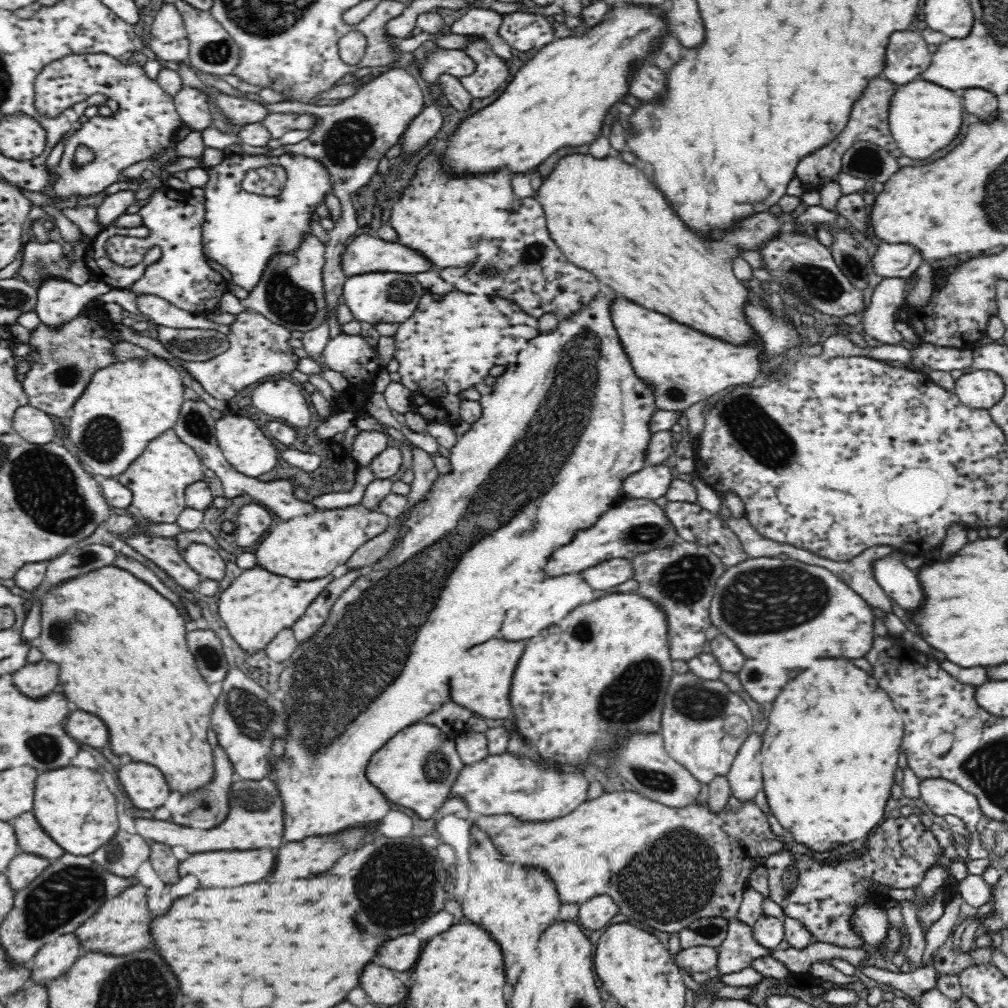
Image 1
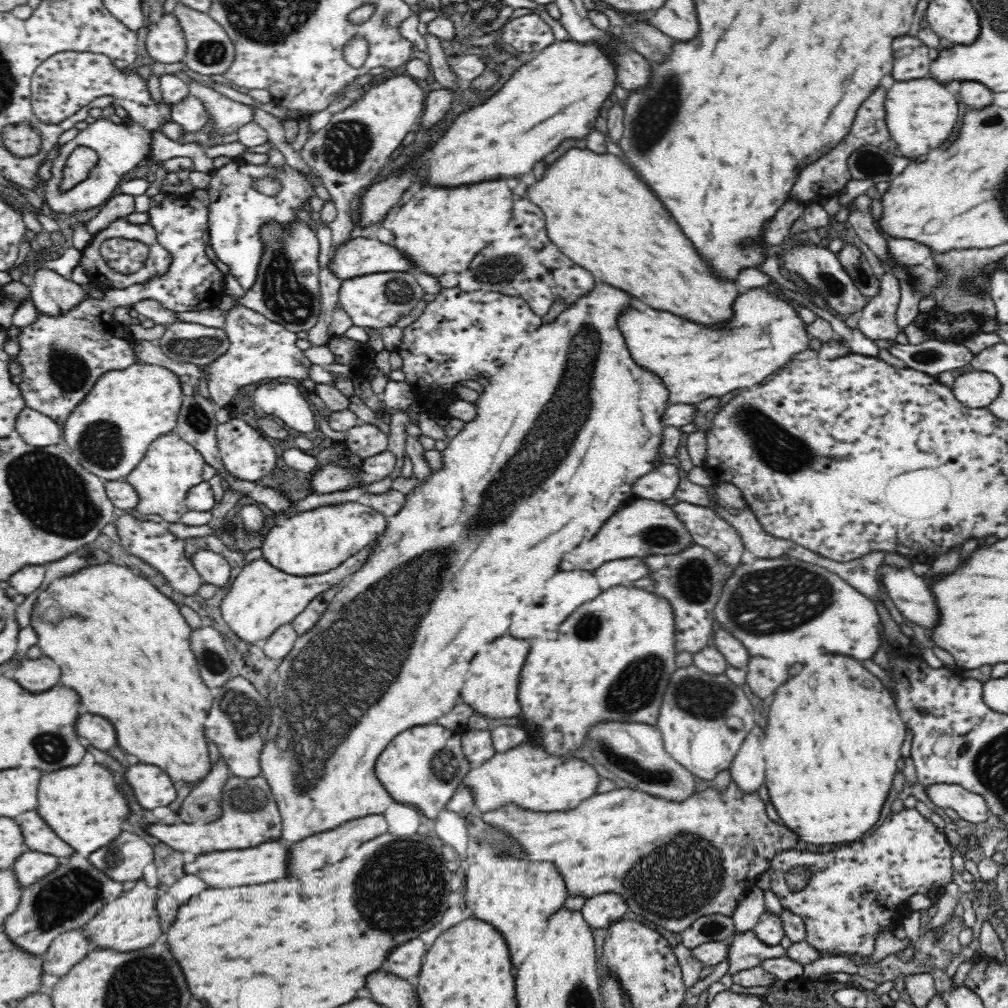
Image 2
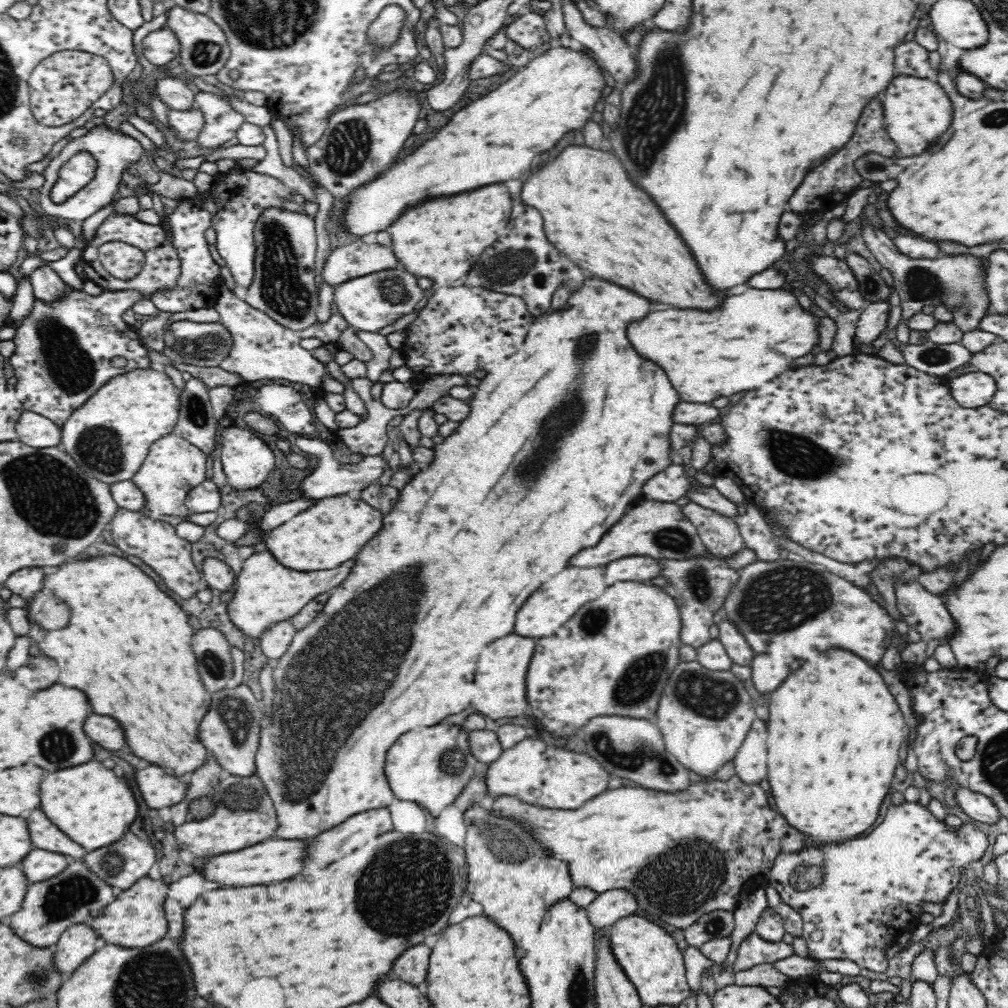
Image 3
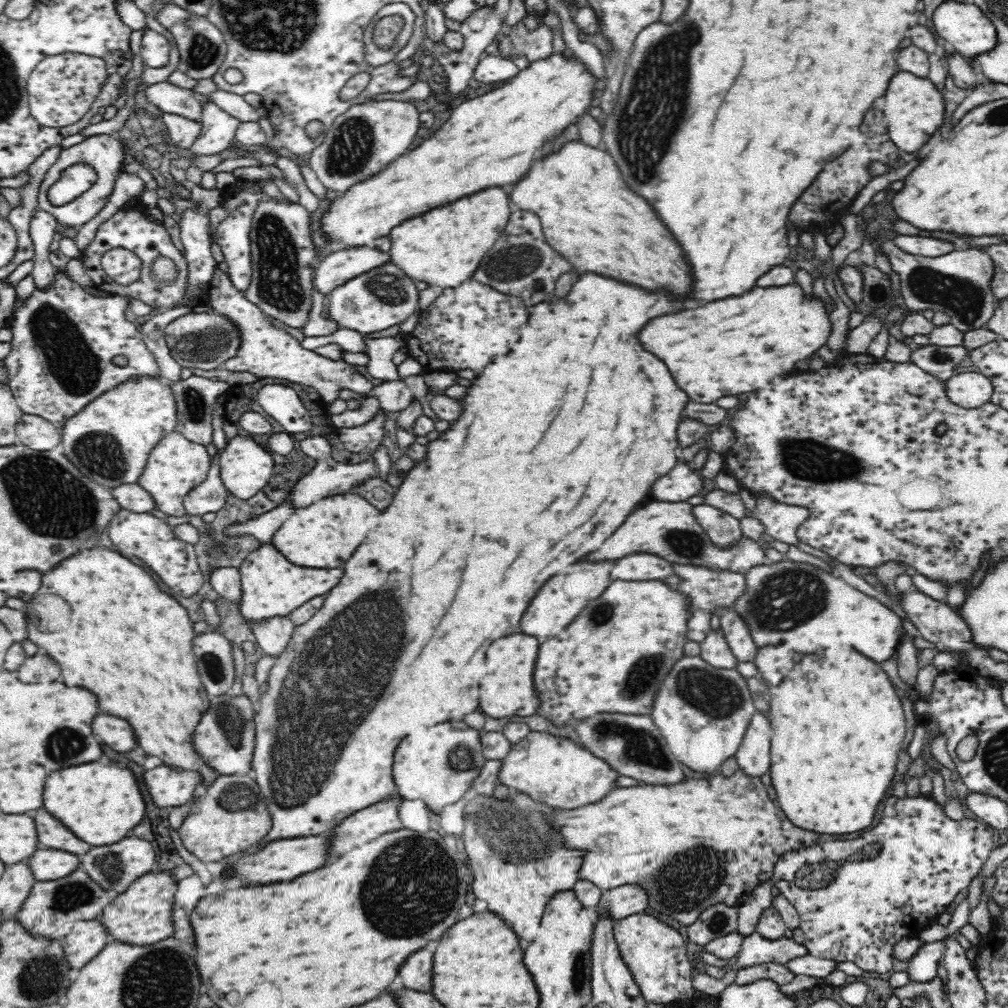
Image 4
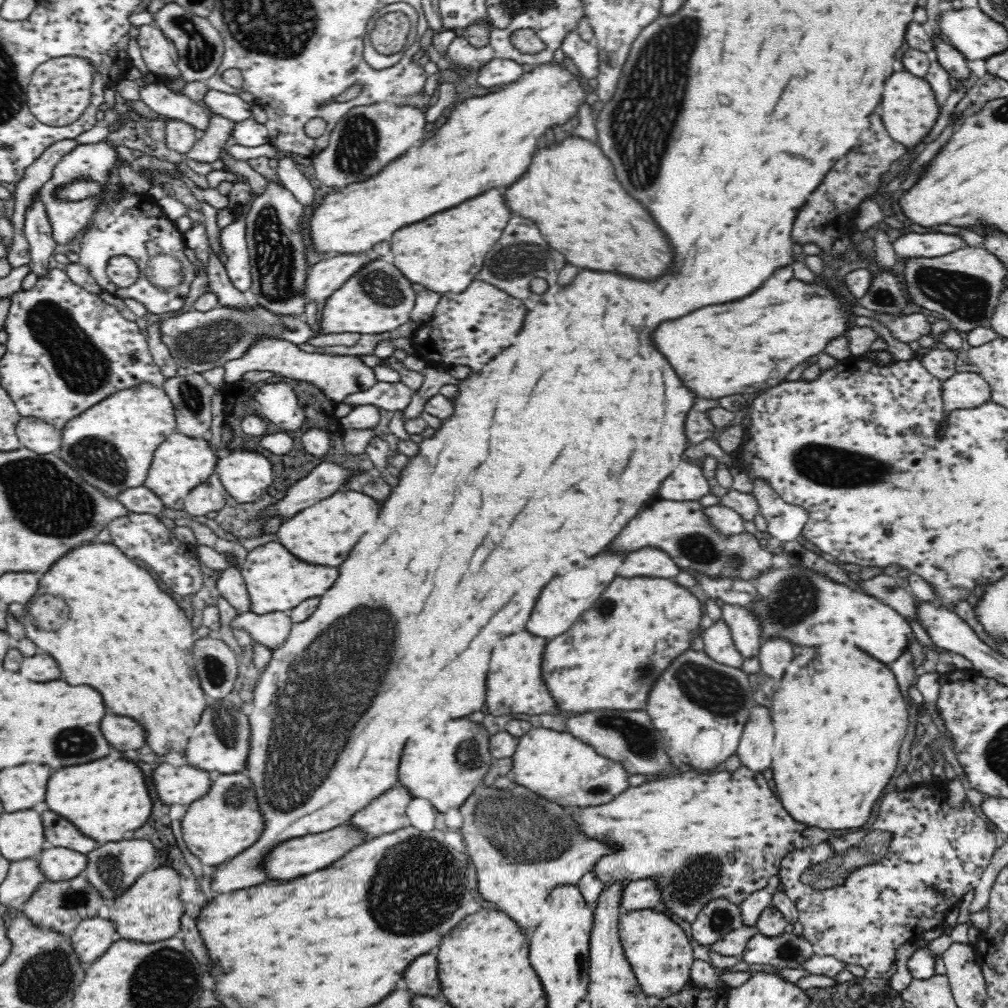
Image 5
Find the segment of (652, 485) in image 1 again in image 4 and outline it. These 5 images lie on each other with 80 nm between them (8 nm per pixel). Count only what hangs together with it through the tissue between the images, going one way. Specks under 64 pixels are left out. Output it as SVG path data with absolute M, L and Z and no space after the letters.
M678 463L664 478L656 480L652 496L656 501L682 502L690 496L700 494L702 480L697 470L691 470L685 463Z

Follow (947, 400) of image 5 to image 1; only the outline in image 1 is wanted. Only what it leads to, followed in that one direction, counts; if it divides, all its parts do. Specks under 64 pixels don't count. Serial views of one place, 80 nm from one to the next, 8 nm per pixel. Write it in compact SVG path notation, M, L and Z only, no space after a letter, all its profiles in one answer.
M975 370L965 373L956 381L953 390L962 404L970 408L986 409L1000 403L1006 386L999 374L988 370Z

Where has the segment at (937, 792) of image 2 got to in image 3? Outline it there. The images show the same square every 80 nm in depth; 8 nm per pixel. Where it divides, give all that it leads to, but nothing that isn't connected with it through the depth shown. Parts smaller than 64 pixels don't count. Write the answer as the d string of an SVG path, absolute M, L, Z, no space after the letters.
M958 787L955 792L956 803L962 813L976 820L978 825L991 825L1000 820L999 811L990 798L964 787Z

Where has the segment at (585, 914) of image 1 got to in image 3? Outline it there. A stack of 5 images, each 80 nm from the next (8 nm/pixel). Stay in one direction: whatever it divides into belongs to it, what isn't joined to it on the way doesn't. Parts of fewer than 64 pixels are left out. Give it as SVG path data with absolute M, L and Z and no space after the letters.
M624 889L598 893L586 906L586 916L594 928L607 929L617 920L631 915L636 908L636 897Z

